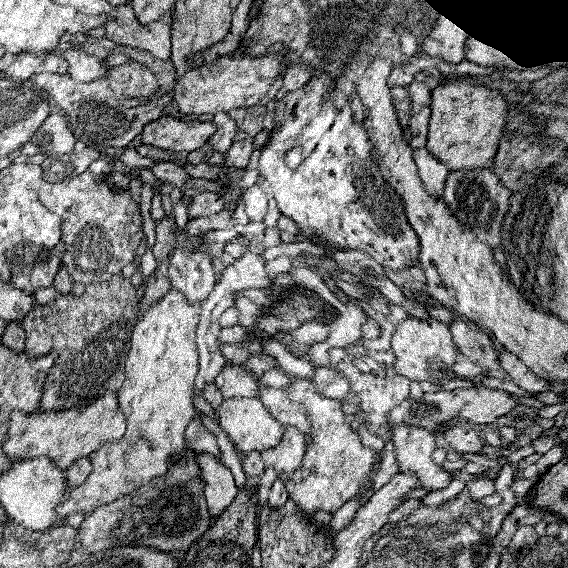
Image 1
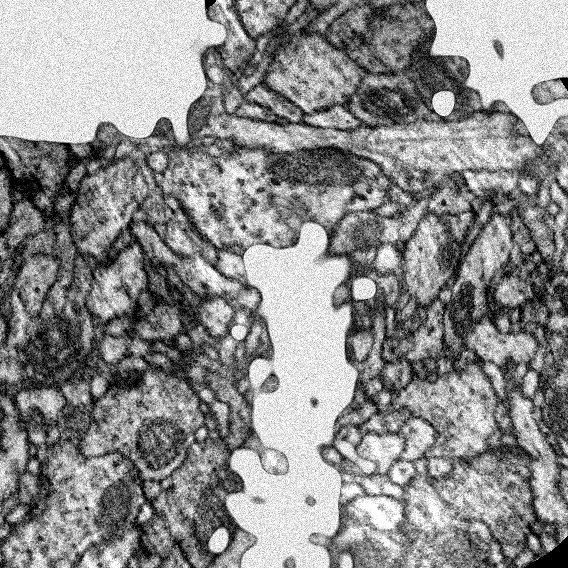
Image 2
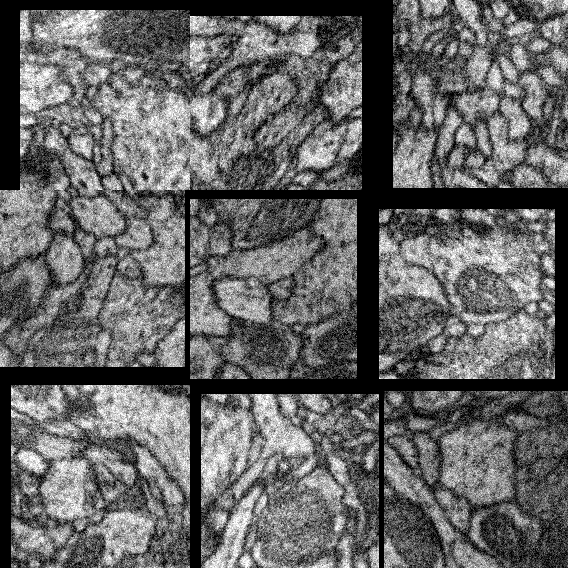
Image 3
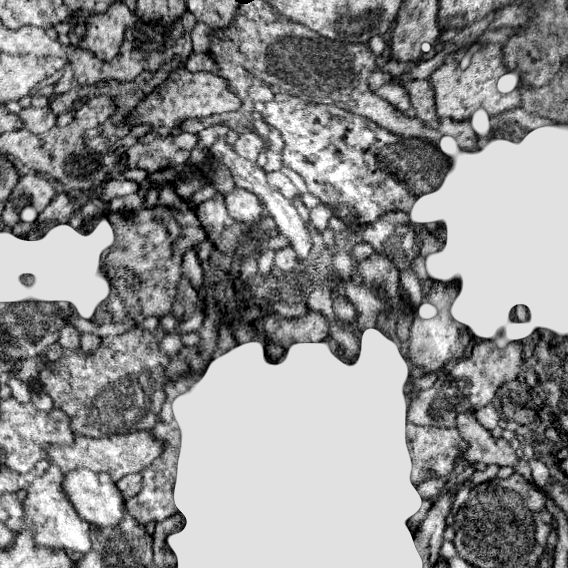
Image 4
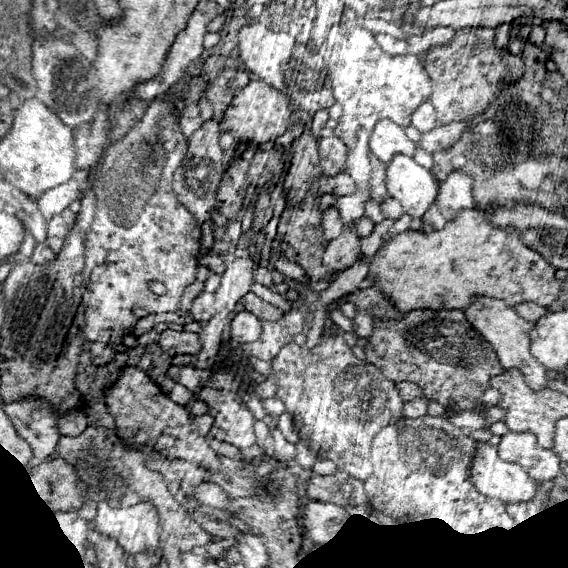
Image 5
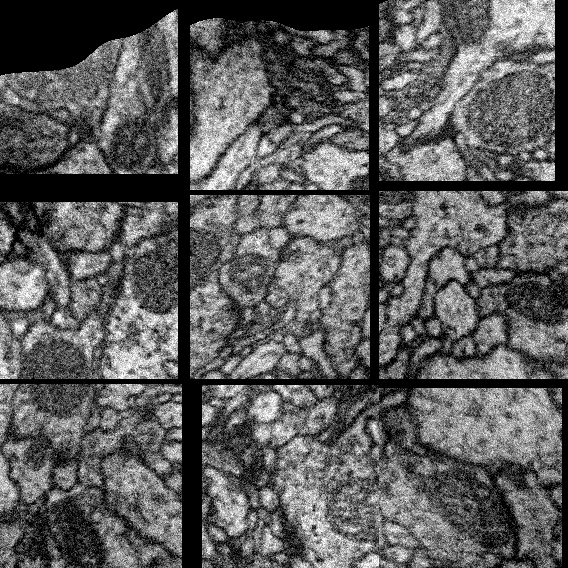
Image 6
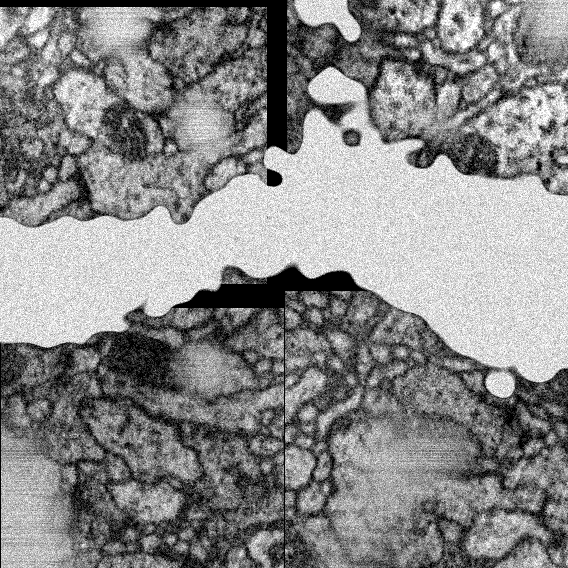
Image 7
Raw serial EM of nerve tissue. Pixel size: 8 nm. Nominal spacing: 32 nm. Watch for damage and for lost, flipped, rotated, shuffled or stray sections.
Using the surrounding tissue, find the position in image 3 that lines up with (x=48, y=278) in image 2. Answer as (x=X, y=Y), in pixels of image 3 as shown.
(x=287, y=102)

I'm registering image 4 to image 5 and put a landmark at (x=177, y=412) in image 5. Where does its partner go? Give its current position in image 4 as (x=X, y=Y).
(x=178, y=115)

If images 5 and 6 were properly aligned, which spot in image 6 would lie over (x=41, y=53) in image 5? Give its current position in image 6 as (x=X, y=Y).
(x=113, y=108)

